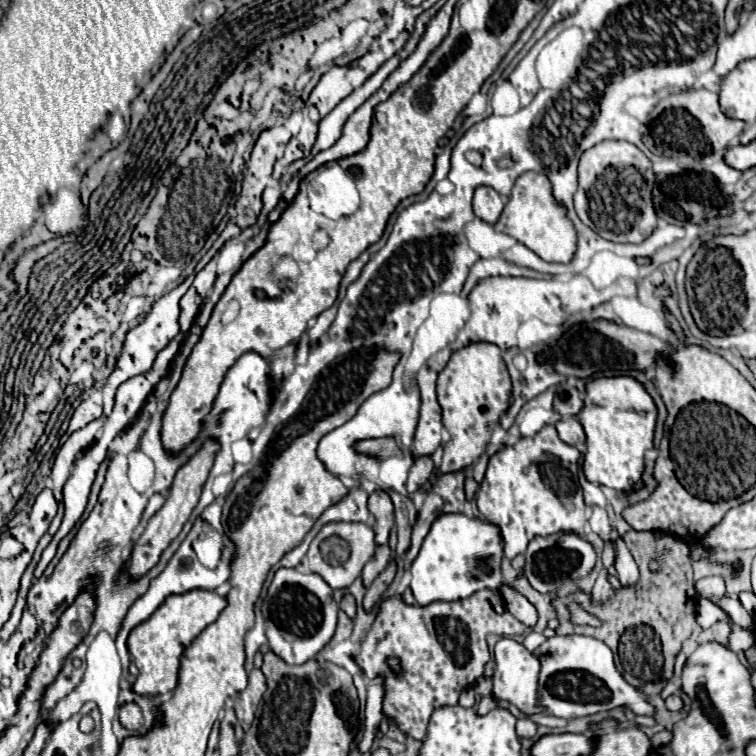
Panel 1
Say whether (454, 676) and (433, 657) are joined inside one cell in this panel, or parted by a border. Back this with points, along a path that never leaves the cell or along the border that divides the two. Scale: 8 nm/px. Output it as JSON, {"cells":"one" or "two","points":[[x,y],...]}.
{"cells":"one","points":[[448,661]]}

